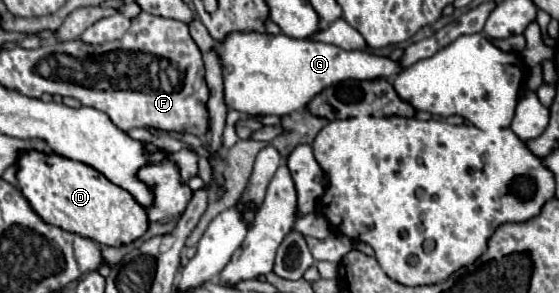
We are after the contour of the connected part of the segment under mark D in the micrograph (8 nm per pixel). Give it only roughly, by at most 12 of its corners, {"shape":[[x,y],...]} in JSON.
{"shape":[[21,153],[17,183],[49,225],[107,247],[149,217],[125,189],[61,155]]}

